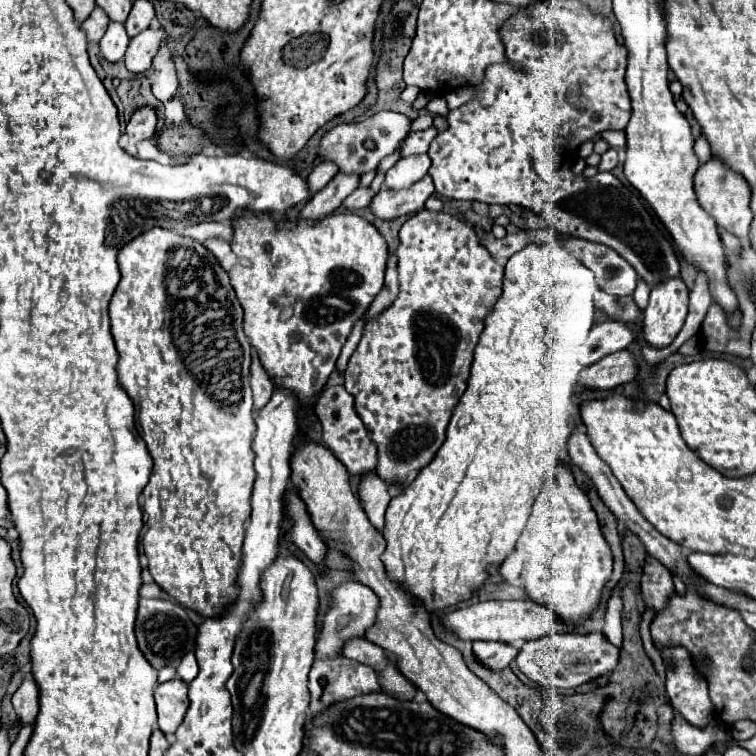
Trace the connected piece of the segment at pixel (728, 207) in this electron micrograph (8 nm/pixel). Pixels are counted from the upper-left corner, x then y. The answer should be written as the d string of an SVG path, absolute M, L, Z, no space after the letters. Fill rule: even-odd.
M710 159L706 165L702 165L696 171L696 179L694 179L694 189L698 195L698 203L704 207L704 211L708 215L714 217L716 225L726 229L728 233L746 239L748 237L748 229L752 223L752 211L748 207L750 203L750 185L742 179L742 175L734 175L734 171L728 171L728 167L722 167L722 163L718 163L718 159Z

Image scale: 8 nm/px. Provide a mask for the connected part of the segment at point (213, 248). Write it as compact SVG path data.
M212 239L212 241L206 241L204 243L208 247L210 253L216 255L216 259L222 263L226 257L232 257L232 249L230 245L226 245L226 241L218 241L218 239Z

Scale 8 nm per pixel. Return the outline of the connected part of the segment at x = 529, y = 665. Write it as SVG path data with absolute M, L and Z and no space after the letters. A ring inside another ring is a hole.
M602 631L590 633L554 633L544 635L542 639L526 641L516 657L520 671L544 687L572 689L590 679L596 679L604 673L612 673L620 661L622 649L612 645Z

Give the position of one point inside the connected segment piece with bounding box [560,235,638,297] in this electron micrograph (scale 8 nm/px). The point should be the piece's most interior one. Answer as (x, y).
(615, 276)

